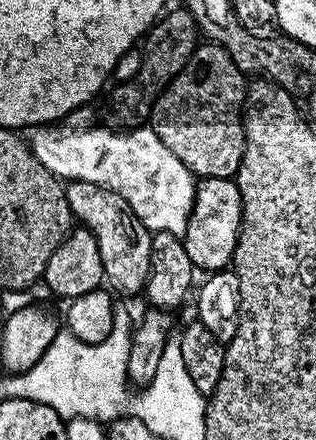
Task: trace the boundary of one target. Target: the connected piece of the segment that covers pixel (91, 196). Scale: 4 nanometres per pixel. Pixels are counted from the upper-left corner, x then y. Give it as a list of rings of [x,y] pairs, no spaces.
[[[80,181],[70,182],[65,187],[65,200],[69,202],[69,209],[73,212],[74,220],[80,221],[93,232],[95,241],[99,245],[101,264],[105,270],[104,282],[106,284],[110,283],[108,286],[114,292],[122,291],[125,295],[133,295],[136,291],[137,294],[144,292],[145,283],[149,280],[151,241],[153,237],[151,232],[133,216],[127,201],[123,201],[123,197],[119,197],[119,193],[115,193],[111,189],[97,187],[93,183],[83,183]]]

